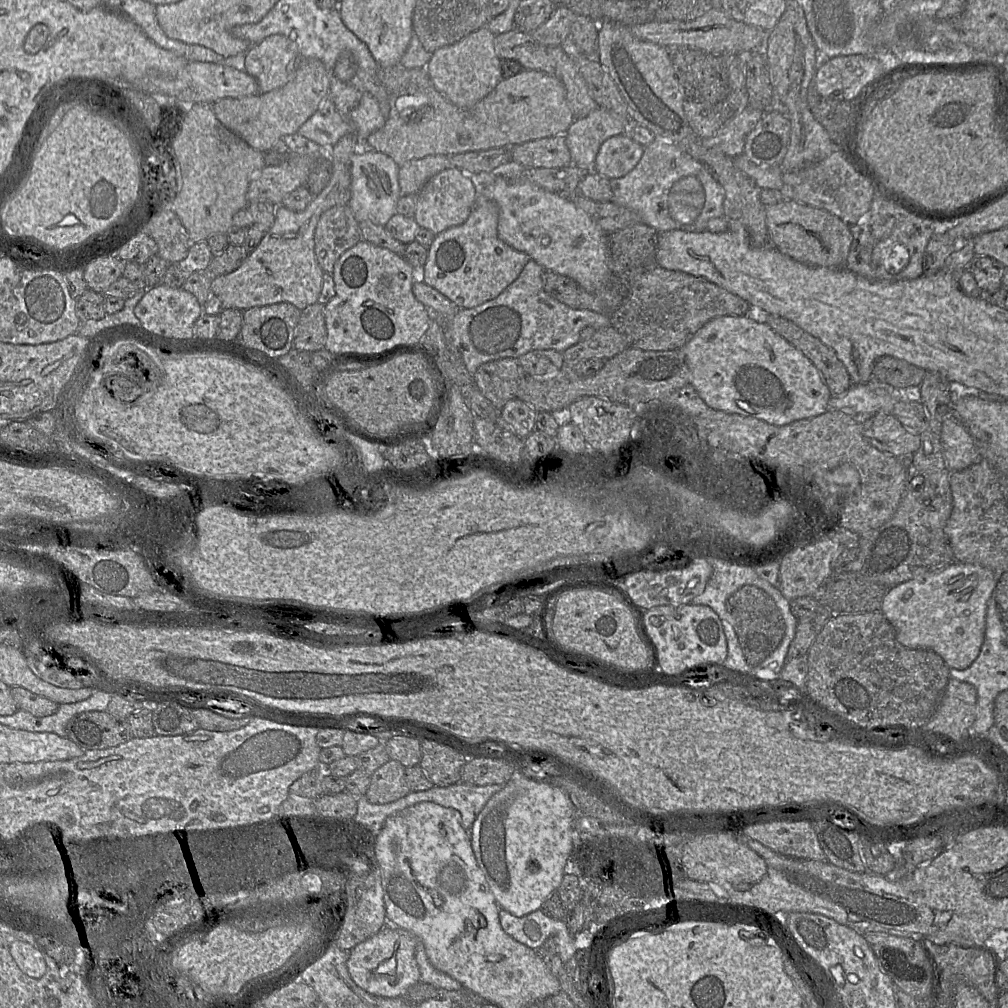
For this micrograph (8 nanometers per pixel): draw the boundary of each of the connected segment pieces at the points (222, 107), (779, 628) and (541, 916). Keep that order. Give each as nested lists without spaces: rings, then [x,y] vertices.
[[[301,59],[294,78],[284,86],[243,97],[225,97],[215,101],[213,110],[219,121],[230,131],[242,138],[249,146],[265,152],[283,136],[297,133],[300,126],[329,97],[329,74],[318,59]]]
[[[743,583],[742,586],[742,589],[729,597],[728,612],[734,619],[735,633],[746,662],[750,666],[757,666],[770,656],[782,639],[787,639],[787,643],[791,643],[797,620],[788,615],[785,602],[781,615],[779,606],[768,596],[767,591],[751,583]]]
[[[499,907],[499,920],[505,933],[531,949],[538,949],[549,937],[553,937],[563,963],[568,963],[577,952],[574,936],[570,934],[565,920],[548,917],[541,910],[517,917]]]

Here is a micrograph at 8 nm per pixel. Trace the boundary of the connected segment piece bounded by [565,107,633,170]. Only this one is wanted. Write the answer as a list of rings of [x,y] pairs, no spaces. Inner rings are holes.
[[[602,107],[586,117],[574,120],[565,133],[571,164],[585,170],[594,170],[601,145],[610,137],[627,134],[632,120],[626,120]]]

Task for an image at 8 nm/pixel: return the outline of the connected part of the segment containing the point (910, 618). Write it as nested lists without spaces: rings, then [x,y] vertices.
[[[954,561],[943,569],[920,574],[890,588],[883,598],[881,611],[901,645],[909,649],[929,649],[938,654],[949,668],[965,670],[976,660],[983,645],[988,600],[997,582],[998,576],[983,566]]]

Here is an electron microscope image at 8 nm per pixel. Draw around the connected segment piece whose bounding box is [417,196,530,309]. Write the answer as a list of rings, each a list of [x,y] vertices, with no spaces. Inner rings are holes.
[[[477,196],[468,219],[435,236],[428,248],[428,257],[418,277],[445,295],[461,309],[479,306],[496,298],[518,278],[530,257],[515,250],[498,236],[497,204]]]

